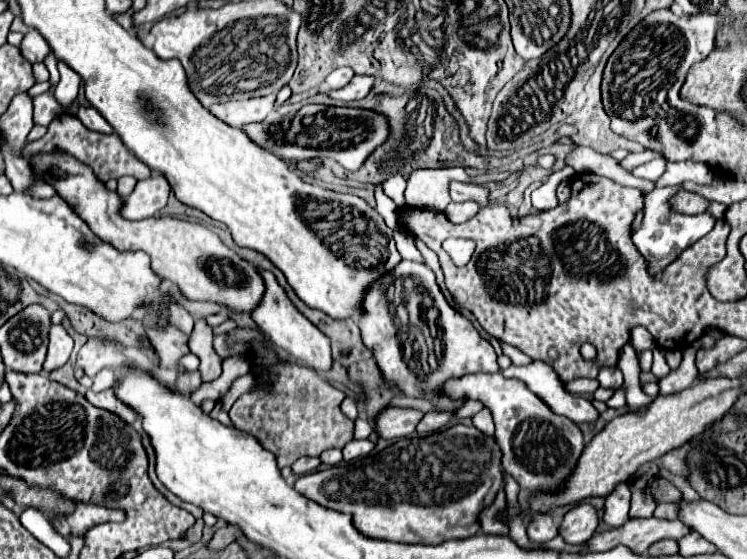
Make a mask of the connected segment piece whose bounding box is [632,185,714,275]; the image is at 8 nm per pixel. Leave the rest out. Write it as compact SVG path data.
M672 185L672 187L656 187L654 191L646 193L644 197L644 219L640 229L632 235L634 245L638 247L638 251L646 257L648 265L650 265L650 273L656 275L660 273L670 261L674 261L688 245L696 243L698 239L702 239L712 227L714 227L714 217L704 211L700 215L686 215L686 213L678 213L670 207L670 199L676 197L676 193L682 191L682 185Z

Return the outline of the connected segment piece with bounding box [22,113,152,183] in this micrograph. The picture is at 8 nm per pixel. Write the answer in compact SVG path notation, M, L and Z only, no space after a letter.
M62 113L56 117L56 121L52 121L48 125L48 131L42 139L34 141L34 143L26 143L24 145L24 155L40 155L40 153L52 153L52 151L64 151L72 157L76 157L80 163L88 165L94 175L98 177L98 181L106 183L108 179L116 179L116 177L122 177L122 175L132 175L136 177L138 181L140 179L148 179L152 173L150 169L142 163L142 161L136 161L136 157L132 157L132 153L124 147L124 143L120 141L120 137L116 137L116 133L96 133L96 131L90 131L86 129L78 117L70 115L70 113Z

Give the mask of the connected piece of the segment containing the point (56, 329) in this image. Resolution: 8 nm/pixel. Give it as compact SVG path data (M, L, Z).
M52 325L50 327L48 355L46 355L46 361L44 361L44 371L54 371L54 369L62 367L70 359L72 347L74 347L74 341L66 333L66 329L62 325Z

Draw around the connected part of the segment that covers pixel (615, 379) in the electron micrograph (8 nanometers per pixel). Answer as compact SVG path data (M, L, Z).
M602 369L598 375L598 381L602 387L620 389L622 387L622 373L620 373L620 369Z

